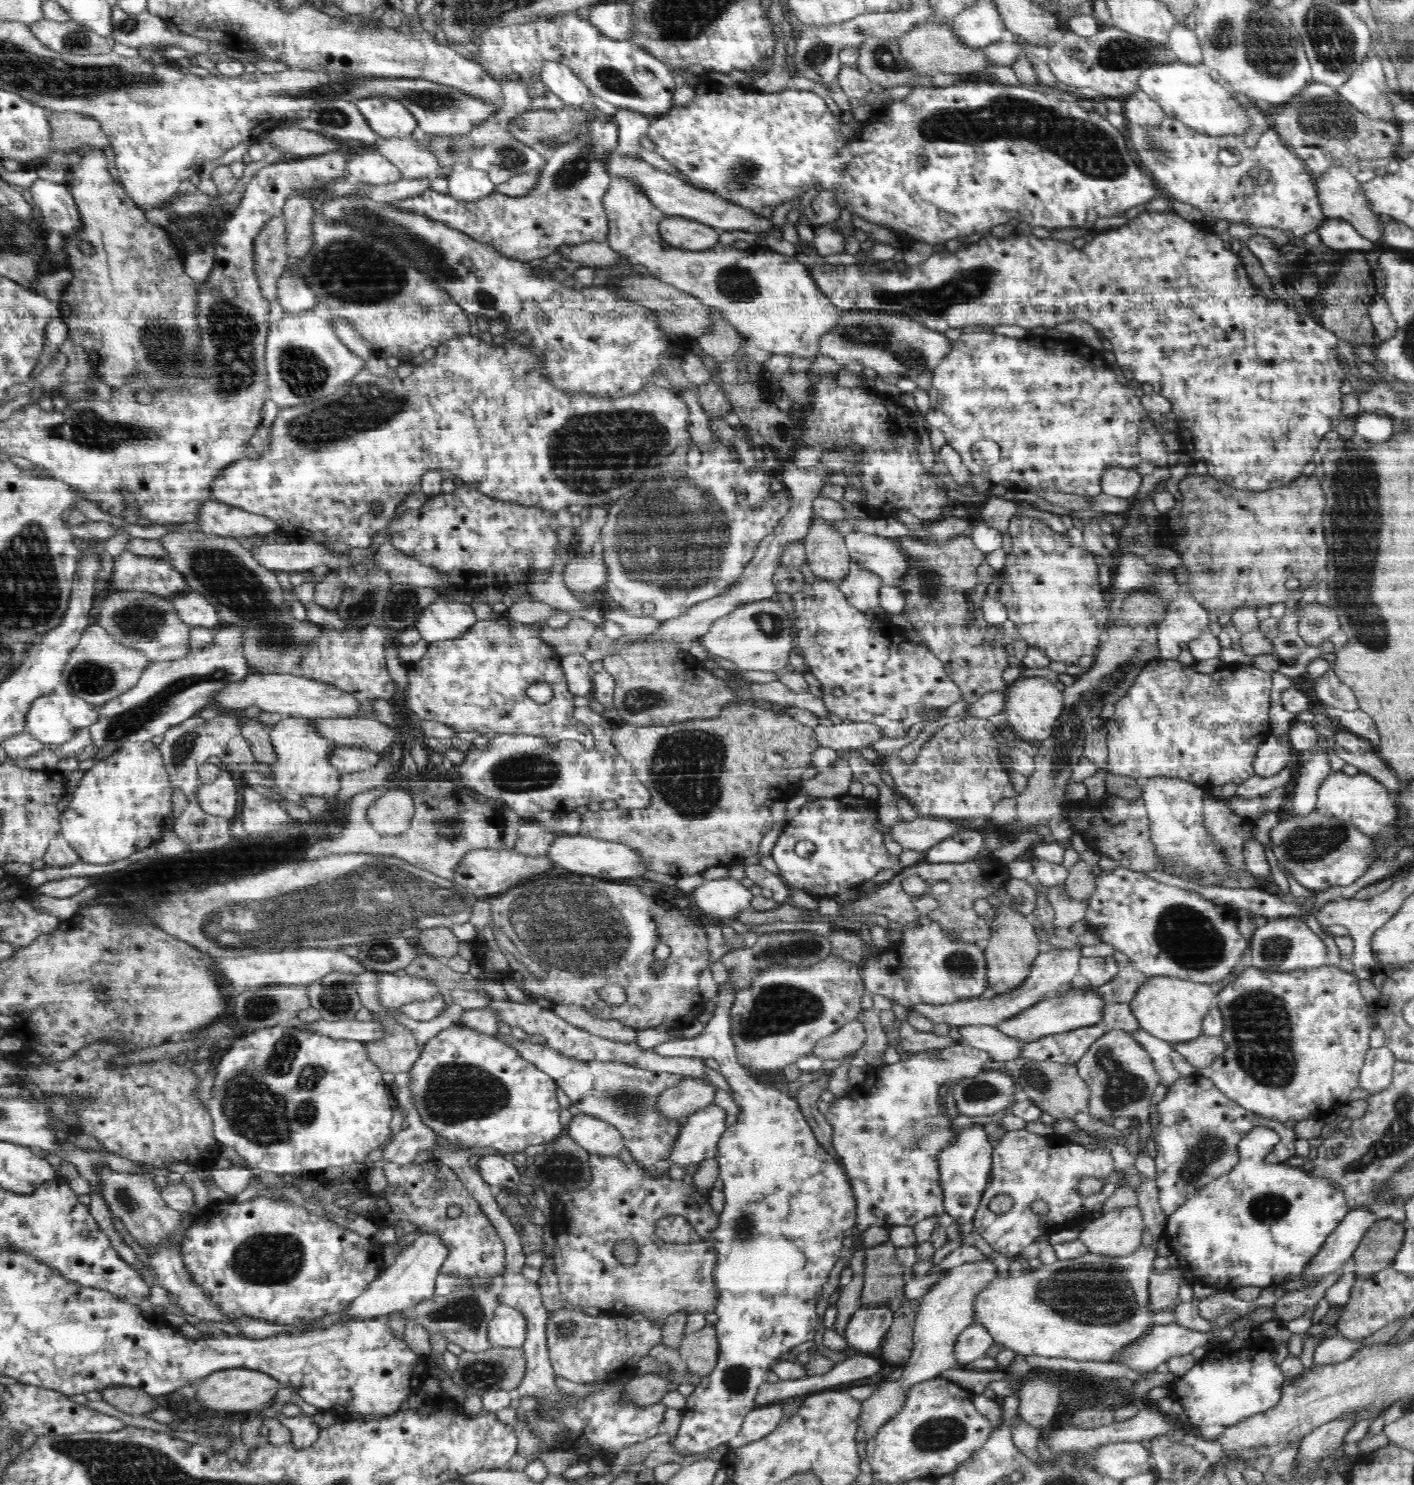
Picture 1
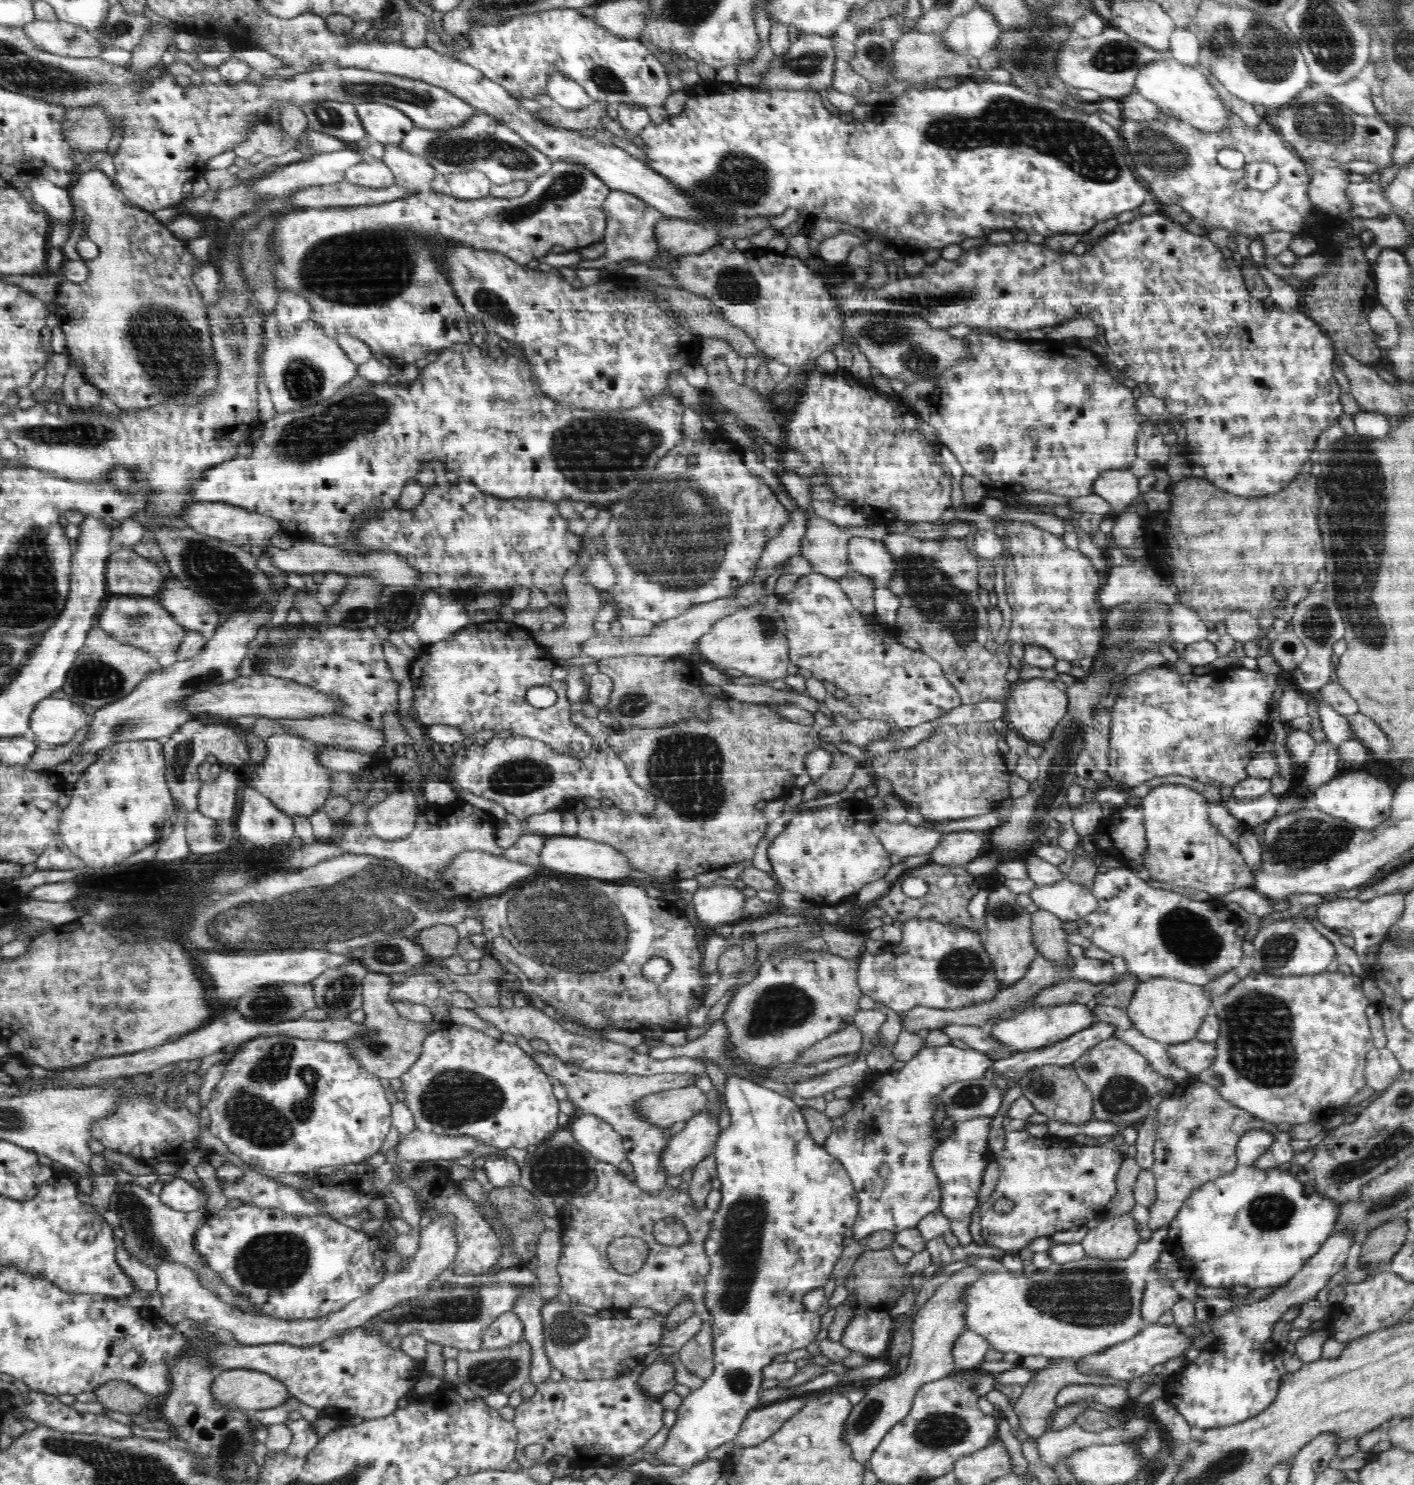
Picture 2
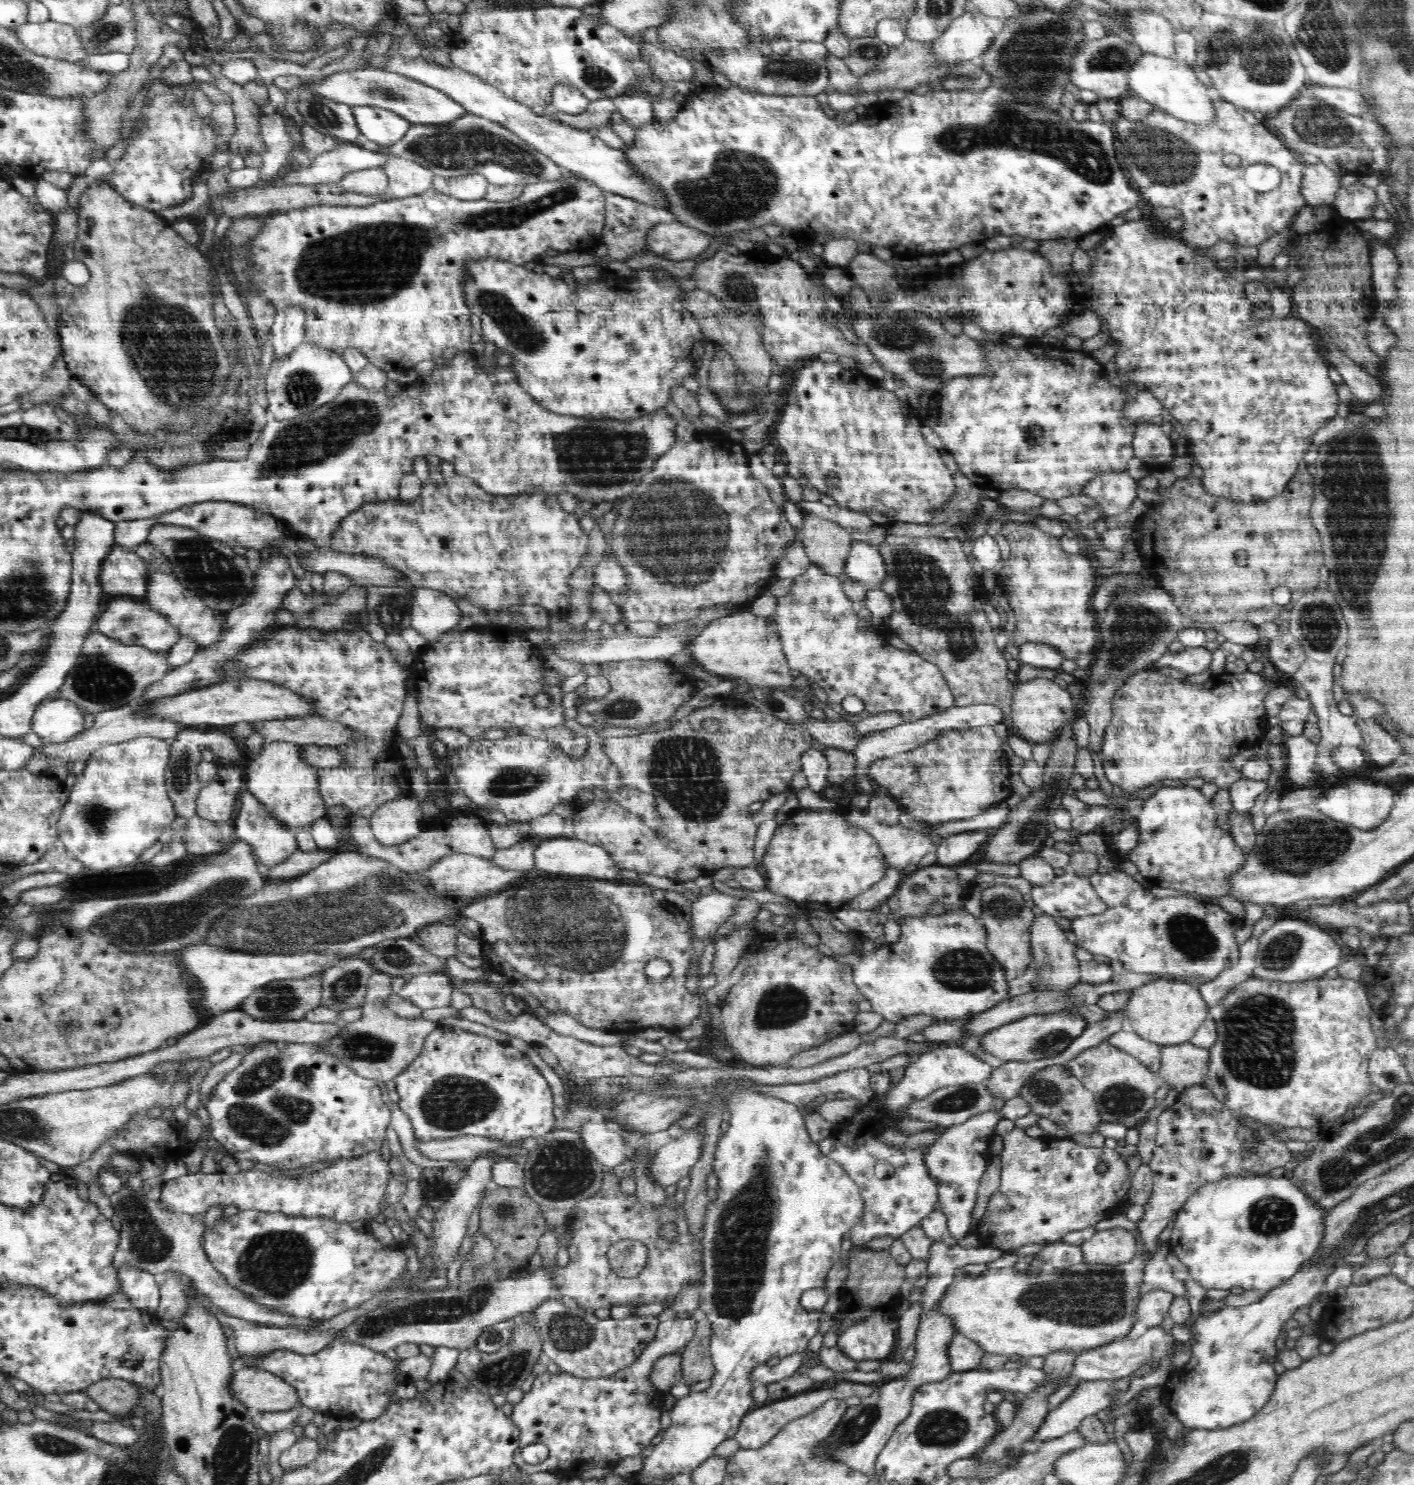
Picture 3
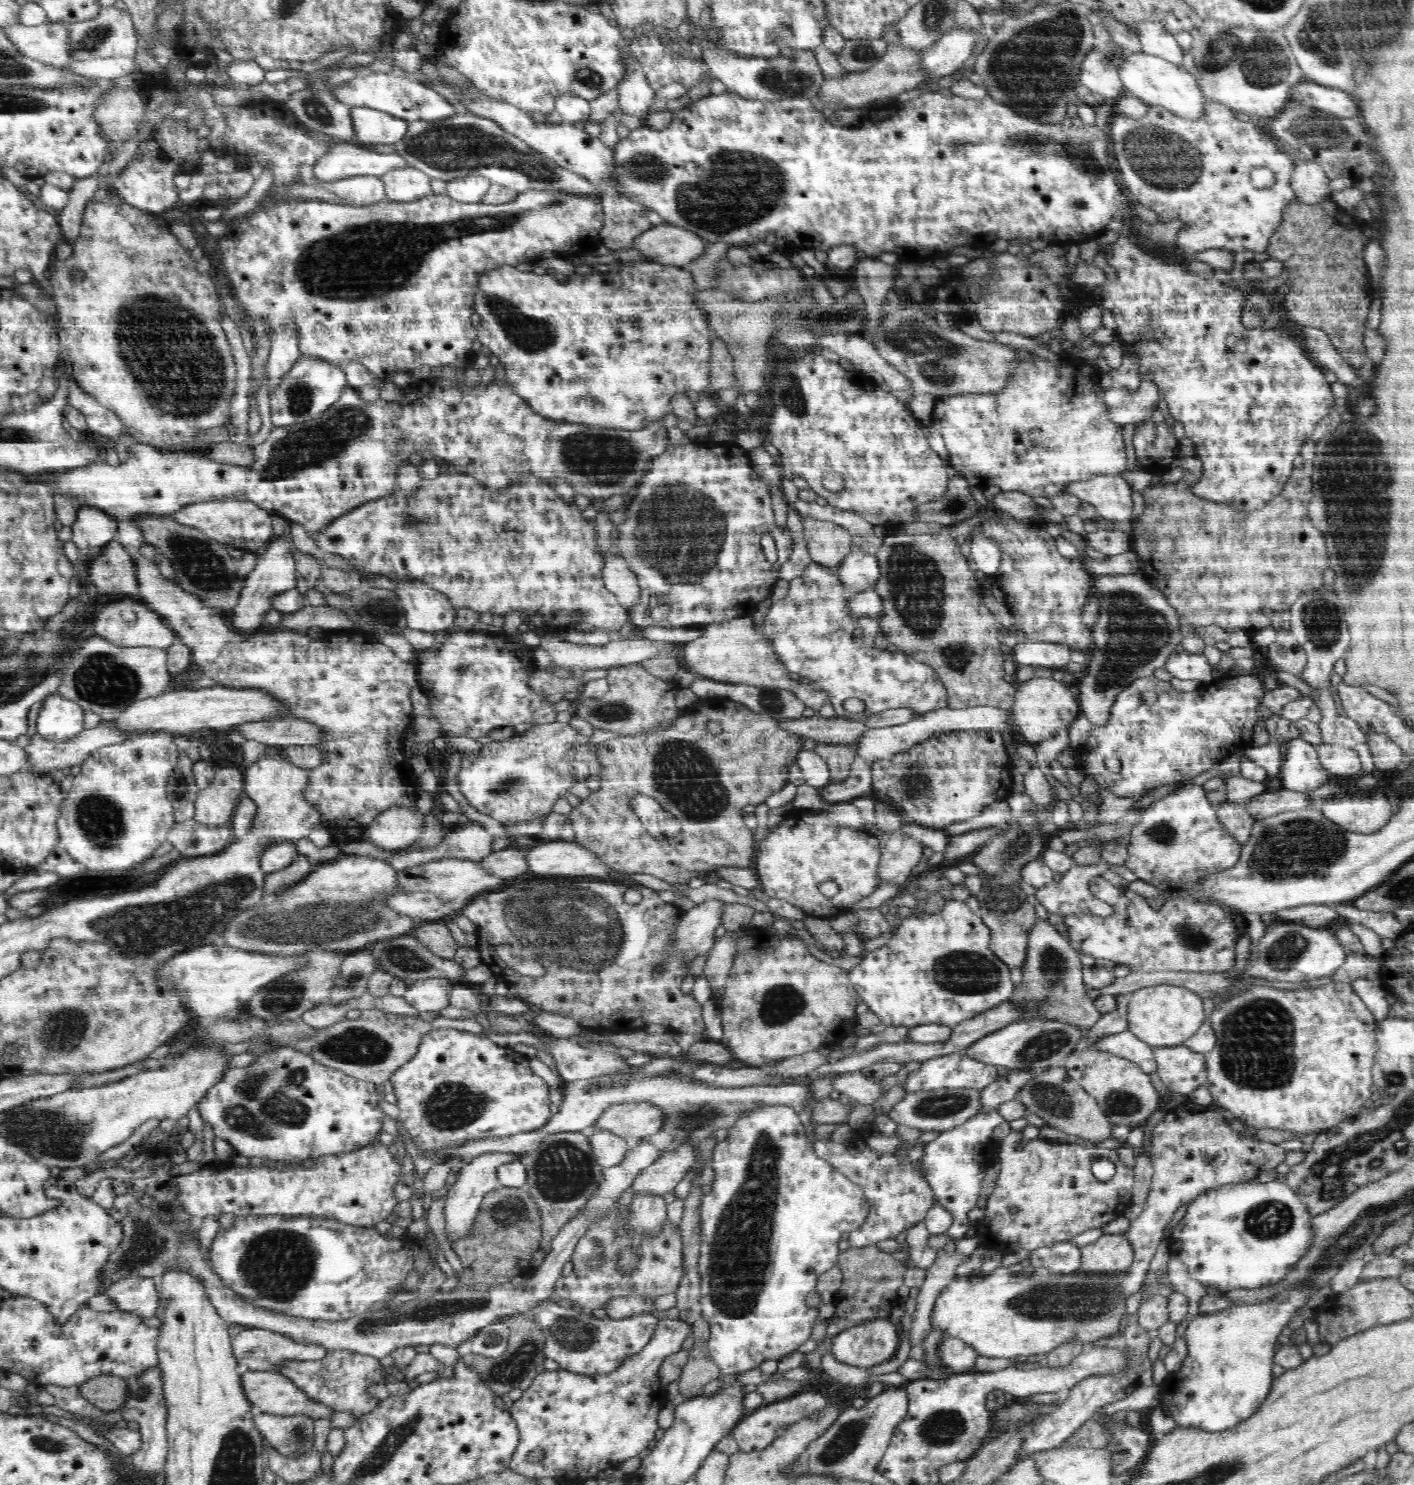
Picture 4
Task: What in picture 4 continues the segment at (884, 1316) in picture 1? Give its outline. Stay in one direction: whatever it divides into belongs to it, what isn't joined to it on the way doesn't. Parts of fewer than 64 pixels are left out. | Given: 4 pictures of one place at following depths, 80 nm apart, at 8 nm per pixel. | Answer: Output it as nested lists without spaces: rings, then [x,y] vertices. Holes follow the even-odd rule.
[[[870,1318],[839,1332],[826,1350],[842,1364],[872,1368],[886,1362],[898,1350],[898,1328],[888,1318]]]

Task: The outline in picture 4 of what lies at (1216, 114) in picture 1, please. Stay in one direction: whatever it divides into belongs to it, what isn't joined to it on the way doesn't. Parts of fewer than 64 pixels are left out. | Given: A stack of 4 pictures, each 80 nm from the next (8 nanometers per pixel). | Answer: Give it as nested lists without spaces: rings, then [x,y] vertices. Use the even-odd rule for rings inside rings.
[[[1141,51],[1124,56],[1122,66],[1118,66],[1118,76],[1125,92],[1137,98],[1142,98],[1149,106],[1162,107],[1188,120],[1196,120],[1204,114],[1206,98],[1202,89],[1192,74],[1184,68],[1153,55],[1143,54]]]

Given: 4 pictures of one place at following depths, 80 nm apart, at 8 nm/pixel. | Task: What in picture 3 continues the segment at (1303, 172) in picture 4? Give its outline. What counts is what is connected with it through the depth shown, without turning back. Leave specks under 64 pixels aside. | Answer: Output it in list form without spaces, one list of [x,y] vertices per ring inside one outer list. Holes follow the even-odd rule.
[[[1324,164],[1307,165],[1302,175],[1301,195],[1312,206],[1332,206],[1344,175],[1341,170],[1328,169]]]

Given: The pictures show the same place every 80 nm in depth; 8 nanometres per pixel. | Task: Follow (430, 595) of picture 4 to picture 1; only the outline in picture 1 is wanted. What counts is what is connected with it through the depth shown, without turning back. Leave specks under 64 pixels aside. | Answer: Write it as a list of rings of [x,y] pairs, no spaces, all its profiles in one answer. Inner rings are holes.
[[[438,597],[423,608],[415,627],[430,644],[464,636],[476,621],[471,605]]]

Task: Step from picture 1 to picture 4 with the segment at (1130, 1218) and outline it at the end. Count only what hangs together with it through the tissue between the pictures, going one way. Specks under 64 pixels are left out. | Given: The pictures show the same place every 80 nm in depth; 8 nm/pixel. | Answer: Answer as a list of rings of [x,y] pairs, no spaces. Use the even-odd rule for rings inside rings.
[[[1103,1234],[1097,1241],[1081,1248],[1084,1273],[1114,1274],[1126,1272],[1132,1265],[1134,1251],[1123,1234]]]

